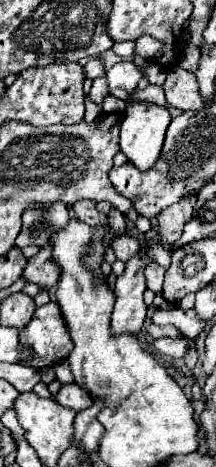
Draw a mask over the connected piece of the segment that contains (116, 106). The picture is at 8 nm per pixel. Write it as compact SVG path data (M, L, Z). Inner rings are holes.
M105 96L105 100L103 100L103 104L101 104L101 108L103 108L103 112L107 112L107 114L111 114L111 112L123 112L125 110L125 102L123 100L119 100L119 98L115 98L115 96Z

